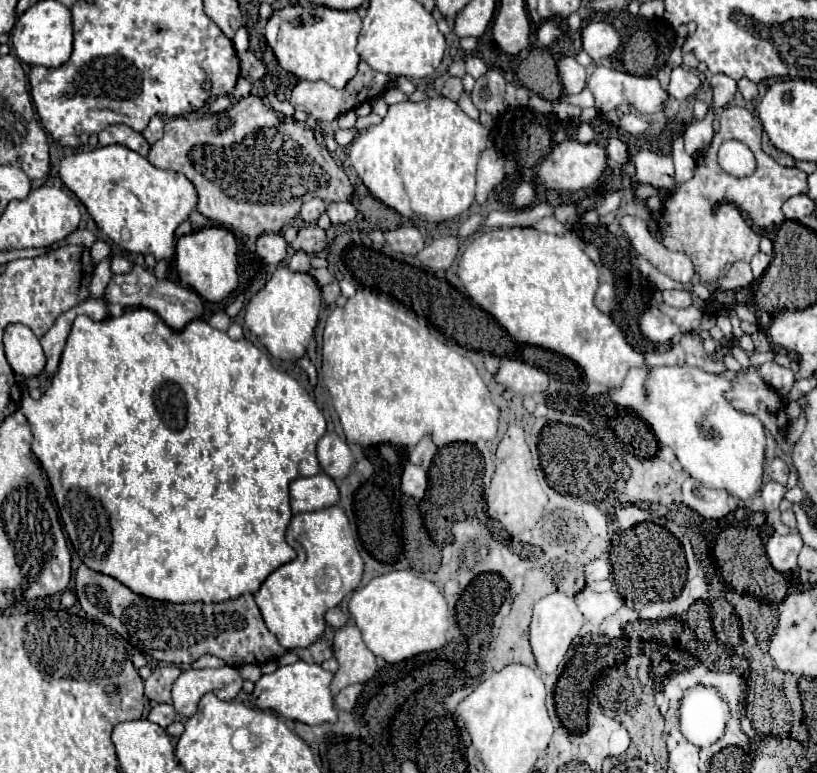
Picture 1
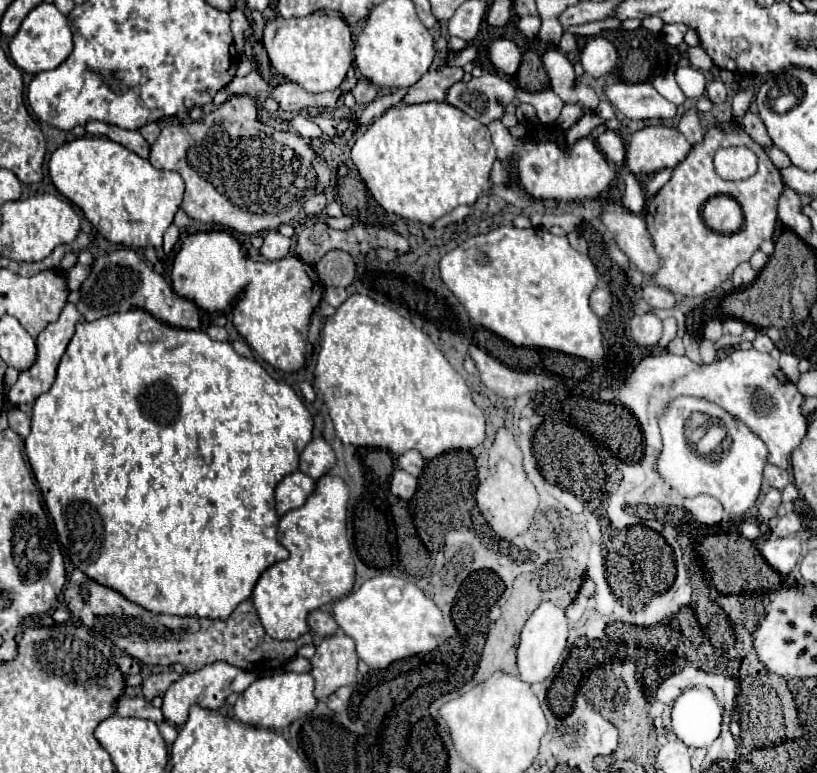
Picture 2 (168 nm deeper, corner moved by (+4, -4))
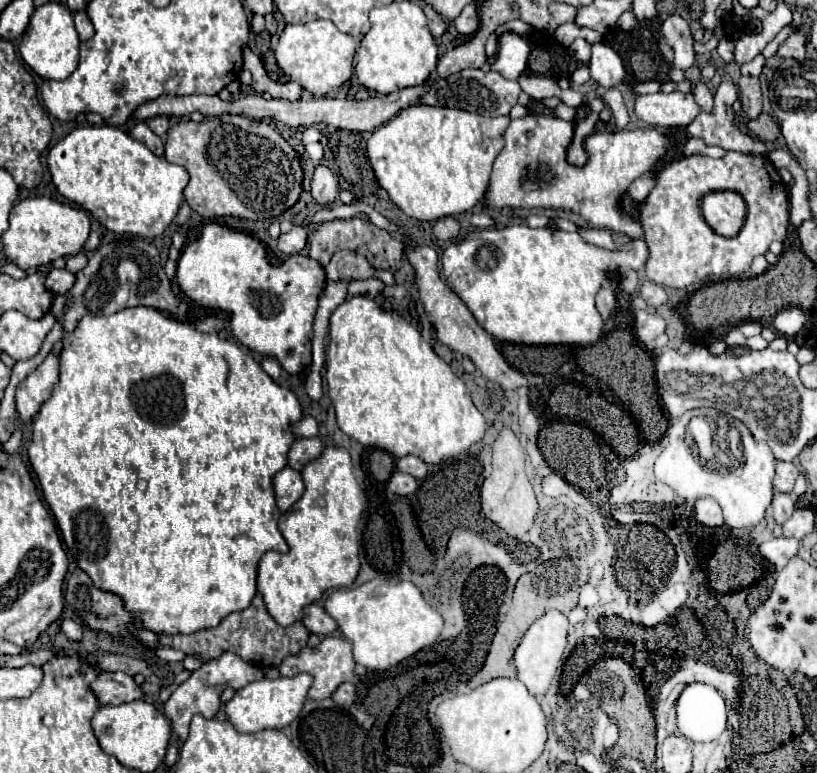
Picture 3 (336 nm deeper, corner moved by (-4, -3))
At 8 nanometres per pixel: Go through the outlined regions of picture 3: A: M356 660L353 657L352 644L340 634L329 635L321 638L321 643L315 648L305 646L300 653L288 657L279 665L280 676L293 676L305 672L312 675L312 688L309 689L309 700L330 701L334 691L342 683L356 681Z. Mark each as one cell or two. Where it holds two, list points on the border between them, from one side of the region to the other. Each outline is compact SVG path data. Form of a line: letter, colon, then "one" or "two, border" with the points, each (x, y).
A: one

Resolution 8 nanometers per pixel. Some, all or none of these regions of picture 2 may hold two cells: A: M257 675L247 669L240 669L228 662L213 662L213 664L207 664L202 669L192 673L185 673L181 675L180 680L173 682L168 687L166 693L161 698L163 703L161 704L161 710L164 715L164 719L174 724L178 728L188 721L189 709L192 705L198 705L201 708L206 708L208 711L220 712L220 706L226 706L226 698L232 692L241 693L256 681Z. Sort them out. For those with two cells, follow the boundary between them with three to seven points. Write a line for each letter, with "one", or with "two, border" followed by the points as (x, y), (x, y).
A: one

